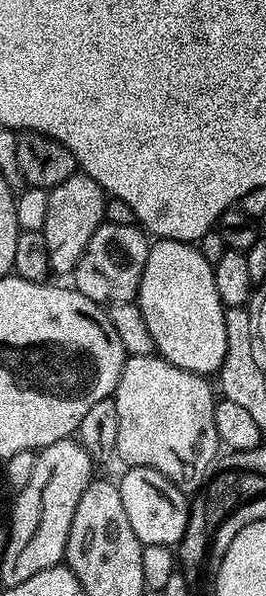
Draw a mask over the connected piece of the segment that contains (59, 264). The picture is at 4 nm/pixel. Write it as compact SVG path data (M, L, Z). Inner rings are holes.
M82 173L73 174L69 177L69 181L61 181L61 185L50 188L42 232L45 245L49 249L51 270L56 276L58 274L70 276L74 272L77 261L81 261L81 253L85 253L85 245L89 245L89 237L93 237L93 233L97 233L97 229L105 222L108 198L107 192L101 185L97 185L97 181Z

